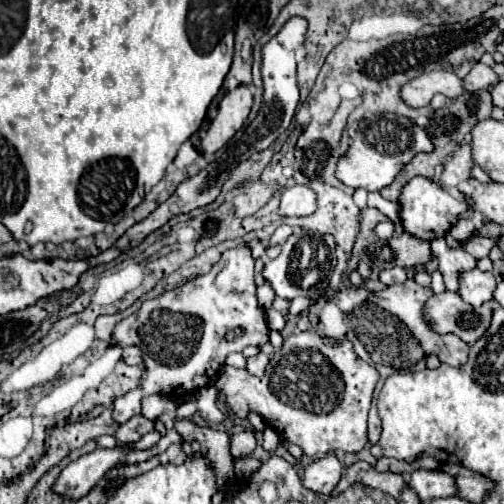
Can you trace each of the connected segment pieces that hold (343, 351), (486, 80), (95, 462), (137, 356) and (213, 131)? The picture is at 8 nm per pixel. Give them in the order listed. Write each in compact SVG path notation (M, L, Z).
M303 331L285 339L283 349L271 357L271 363L263 377L253 377L249 371L225 365L223 371L219 371L217 375L215 387L225 393L227 403L237 417L247 417L249 411L257 411L285 441L299 445L303 449L303 455L323 457L327 453L357 453L365 447L367 413L377 381L379 373L375 371L375 367L363 363L357 357L349 339L343 339L333 345L317 331Z
M477 63L471 69L471 73L463 79L463 85L469 93L475 93L475 91L481 91L481 89L489 89L491 85L495 85L499 81L501 81L499 75L491 67L487 67L483 63Z
M117 445L113 449L101 449L97 447L93 453L87 453L67 465L53 489L61 493L65 499L81 499L85 497L103 477L109 469L119 465L123 455L127 455L131 449L127 445Z
M135 345L125 347L125 351L123 351L123 361L125 361L127 365L139 365L139 363L143 361L143 351L141 351L139 347L135 347Z
M237 87L221 99L217 117L211 121L207 135L201 141L201 147L207 155L225 147L227 141L243 127L243 123L249 117L251 105L253 105L253 95L249 87Z

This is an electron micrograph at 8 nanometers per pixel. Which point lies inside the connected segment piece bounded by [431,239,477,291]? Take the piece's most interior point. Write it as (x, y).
(452, 260)

